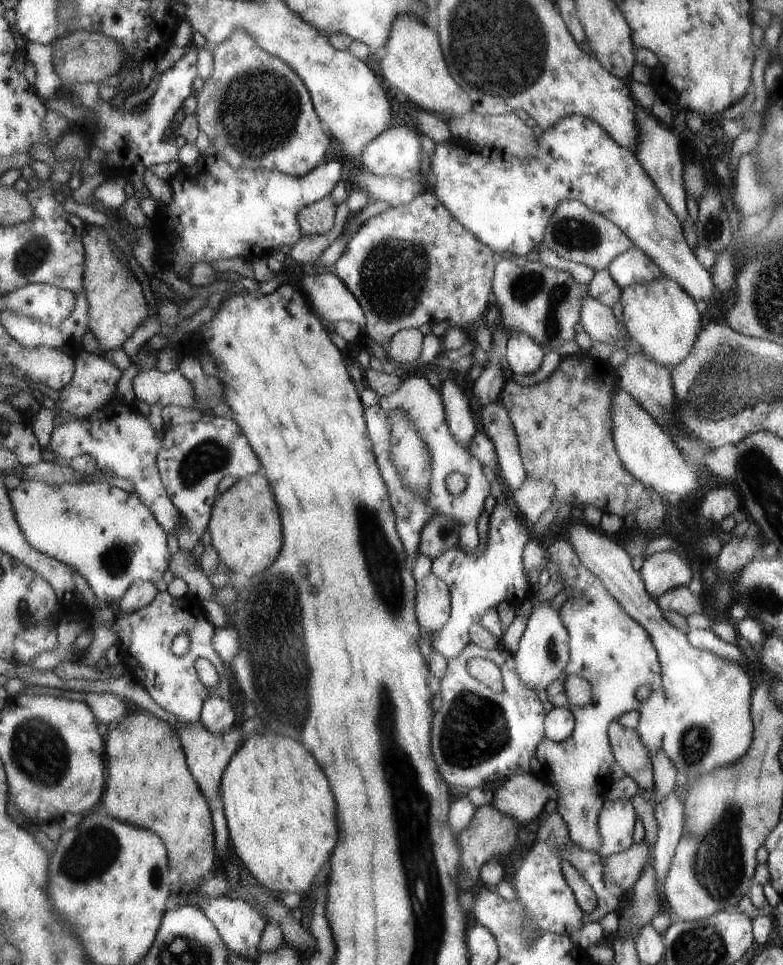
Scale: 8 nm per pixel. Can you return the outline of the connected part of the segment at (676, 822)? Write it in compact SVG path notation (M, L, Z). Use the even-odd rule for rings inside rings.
M670 794L657 806L660 834L655 850L658 889L665 892L672 861L686 832L685 803L678 794Z

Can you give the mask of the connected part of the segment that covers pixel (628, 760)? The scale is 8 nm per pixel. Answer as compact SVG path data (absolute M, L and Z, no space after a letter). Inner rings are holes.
M614 721L609 728L609 737L617 761L622 765L628 776L647 792L656 791L657 778L655 762L645 745L639 730L623 726Z

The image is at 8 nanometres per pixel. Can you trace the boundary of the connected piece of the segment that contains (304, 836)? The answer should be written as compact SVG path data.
M253 735L246 740L223 774L222 803L236 854L259 884L276 894L306 892L332 858L340 840L338 804L324 770L308 748L290 736Z

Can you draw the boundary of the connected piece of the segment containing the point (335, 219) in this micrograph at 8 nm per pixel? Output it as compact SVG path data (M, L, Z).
M332 193L304 207L298 216L304 237L329 235L341 223L341 210Z

